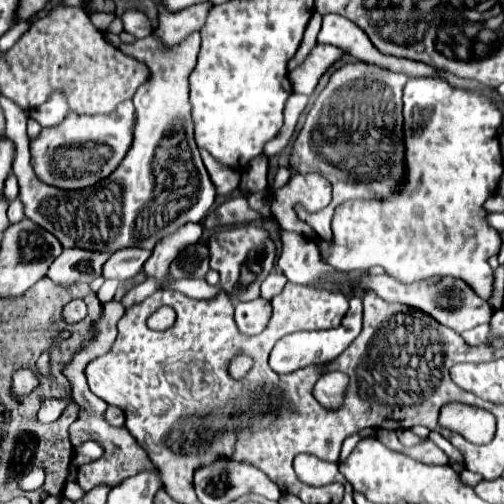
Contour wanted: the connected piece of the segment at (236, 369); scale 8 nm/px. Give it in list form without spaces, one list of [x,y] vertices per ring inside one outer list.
[[[236,355],[236,357],[232,359],[230,367],[228,367],[228,373],[230,373],[232,379],[234,379],[234,377],[240,379],[240,377],[244,377],[250,369],[252,369],[252,359],[246,357],[246,355]]]

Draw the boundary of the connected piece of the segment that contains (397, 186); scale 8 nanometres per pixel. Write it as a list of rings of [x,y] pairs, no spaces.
[[[364,61],[348,63],[342,69],[338,69],[326,89],[318,95],[314,107],[310,109],[306,123],[302,131],[298,133],[292,155],[290,155],[290,167],[296,173],[312,173],[318,171],[320,175],[328,177],[334,185],[334,199],[332,205],[326,209],[308,215],[302,207],[296,207],[300,219],[308,221],[308,225],[318,233],[320,239],[332,241],[332,229],[330,221],[334,215],[334,209],[350,199],[392,199],[396,193],[402,191],[406,183],[406,145],[404,145],[404,119],[402,119],[402,89],[408,81],[408,75],[382,69],[378,65],[370,65]]]

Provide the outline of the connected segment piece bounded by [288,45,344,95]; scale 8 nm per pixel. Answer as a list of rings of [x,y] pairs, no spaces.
[[[316,45],[308,59],[296,67],[296,71],[292,71],[288,77],[292,79],[292,89],[294,93],[302,93],[302,95],[312,95],[312,91],[316,89],[320,77],[336,63],[340,61],[344,53],[338,47],[328,47],[328,45]]]

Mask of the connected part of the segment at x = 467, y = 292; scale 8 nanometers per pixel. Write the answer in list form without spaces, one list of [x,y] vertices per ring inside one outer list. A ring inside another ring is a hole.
[[[382,273],[382,275],[364,277],[364,289],[372,289],[384,301],[396,301],[396,303],[416,307],[432,315],[438,323],[450,327],[456,333],[464,333],[482,323],[490,323],[492,313],[494,313],[488,301],[480,299],[470,285],[466,285],[462,279],[456,279],[456,277],[430,277],[430,279],[414,281],[414,283],[400,283],[398,279],[392,279],[390,275]]]

